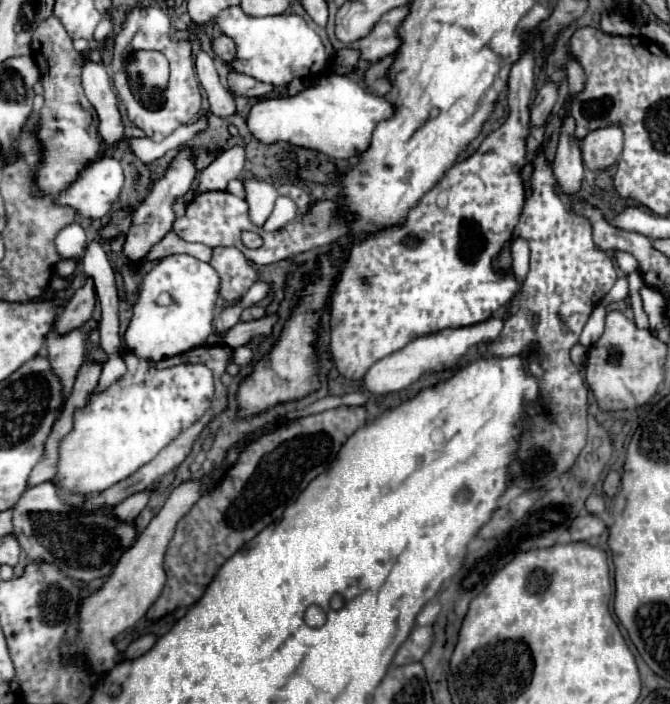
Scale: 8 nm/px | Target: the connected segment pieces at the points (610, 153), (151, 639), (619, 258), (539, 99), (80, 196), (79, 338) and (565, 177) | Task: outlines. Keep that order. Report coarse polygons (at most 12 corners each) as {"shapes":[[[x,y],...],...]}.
{"shapes":[[[617,125],[591,131],[583,139],[589,169],[607,169],[621,155]],[[143,635],[125,649],[125,659],[147,653],[157,641],[157,635]],[[613,251],[625,275],[637,271],[637,259],[625,251]],[[545,83],[537,91],[529,127],[547,121],[555,101],[557,87]],[[93,161],[57,197],[85,219],[101,219],[121,195],[123,167]],[[81,329],[47,333],[47,353],[71,393],[81,363]],[[573,119],[561,125],[553,175],[565,195],[579,193],[583,161]]]}

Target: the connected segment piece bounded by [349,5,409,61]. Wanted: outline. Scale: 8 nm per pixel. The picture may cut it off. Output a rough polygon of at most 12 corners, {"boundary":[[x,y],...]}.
{"boundary":[[409,5],[385,13],[369,37],[351,43],[367,61],[393,55]]}

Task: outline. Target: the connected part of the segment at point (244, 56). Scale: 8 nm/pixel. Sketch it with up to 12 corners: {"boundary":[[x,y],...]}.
{"boundary":[[221,11],[235,71],[287,87],[329,55],[295,13]]}

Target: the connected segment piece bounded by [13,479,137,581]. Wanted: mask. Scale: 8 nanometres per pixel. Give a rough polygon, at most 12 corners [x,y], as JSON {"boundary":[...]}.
{"boundary":[[57,479],[25,491],[13,535],[31,561],[107,577],[135,523],[71,507]]}

